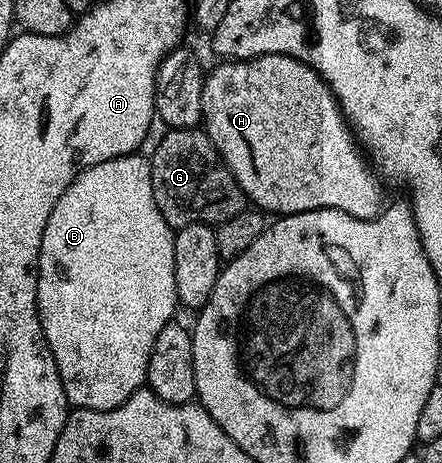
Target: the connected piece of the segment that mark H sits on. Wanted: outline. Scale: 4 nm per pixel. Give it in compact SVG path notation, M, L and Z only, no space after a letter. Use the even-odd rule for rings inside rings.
M273 52L259 54L248 60L219 62L219 65L212 72L210 69L206 73L203 81L202 127L205 129L208 138L214 142L215 149L221 154L221 158L229 166L233 178L237 178L237 182L244 194L247 195L248 201L256 209L262 210L264 213L275 212L274 214L292 216L298 212L332 208L333 210L341 210L353 218L373 220L384 211L385 199L383 200L383 188L379 185L380 177L377 175L376 169L369 163L368 157L361 151L360 145L357 143L357 137L351 125L347 123L347 117L343 115L343 111L339 108L339 101L331 92L331 87L320 76L319 69L311 68L297 58L282 56L279 52Z

